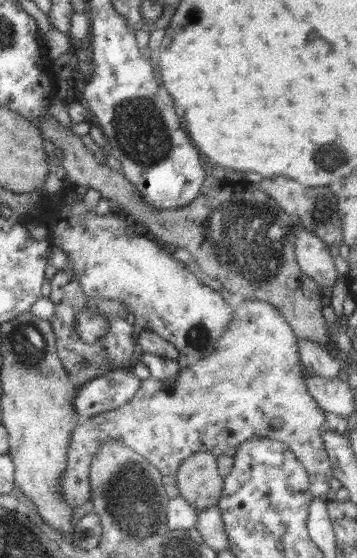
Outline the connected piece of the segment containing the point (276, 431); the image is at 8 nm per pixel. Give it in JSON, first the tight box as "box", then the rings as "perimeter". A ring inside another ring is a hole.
{"box":[60,299,333,508],"perimeter":[[[244,299],[234,310],[227,332],[211,354],[196,361],[191,360],[187,367],[180,368],[171,382],[154,377],[143,380],[143,385],[123,406],[79,421],[66,452],[69,464],[60,478],[62,498],[72,508],[83,506],[90,500],[90,465],[106,438],[118,440],[144,456],[161,475],[173,476],[182,460],[196,452],[207,450],[215,456],[233,457],[238,444],[253,438],[267,437],[284,442],[294,452],[307,472],[312,496],[325,500],[329,480],[333,478],[333,465],[322,439],[322,432],[329,427],[323,415],[324,410],[309,394],[304,383],[307,367],[301,362],[298,343],[285,317],[274,306],[260,300]]]}

